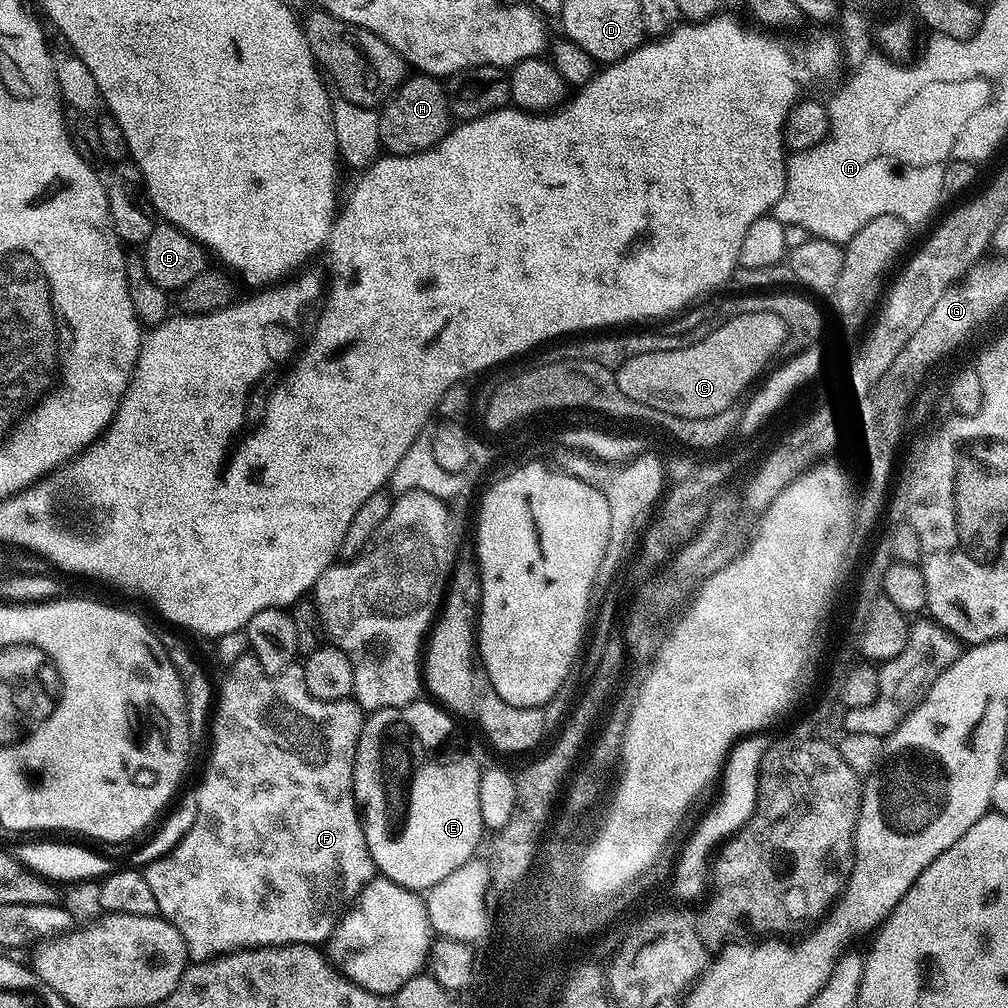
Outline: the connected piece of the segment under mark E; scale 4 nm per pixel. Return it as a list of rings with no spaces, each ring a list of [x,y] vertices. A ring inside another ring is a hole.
[[[417,698],[401,708],[383,708],[371,713],[358,738],[352,779],[366,846],[377,873],[385,880],[413,890],[434,887],[446,878],[446,874],[454,874],[458,866],[473,859],[477,855],[480,835],[486,832],[482,809],[478,806],[481,765],[476,765],[472,756],[452,757],[444,753],[444,743],[452,732],[453,717],[439,703],[431,703]]]

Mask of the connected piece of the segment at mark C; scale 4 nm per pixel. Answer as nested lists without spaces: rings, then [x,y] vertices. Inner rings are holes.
[[[741,314],[740,320],[732,320],[732,324],[724,324],[720,332],[715,332],[704,340],[704,344],[696,344],[696,348],[684,348],[684,352],[672,352],[656,356],[656,405],[654,411],[663,412],[665,416],[683,416],[685,419],[716,418],[724,412],[744,391],[753,387],[752,379],[774,360],[776,351],[788,336],[787,326],[778,314],[767,316],[751,316]]]

